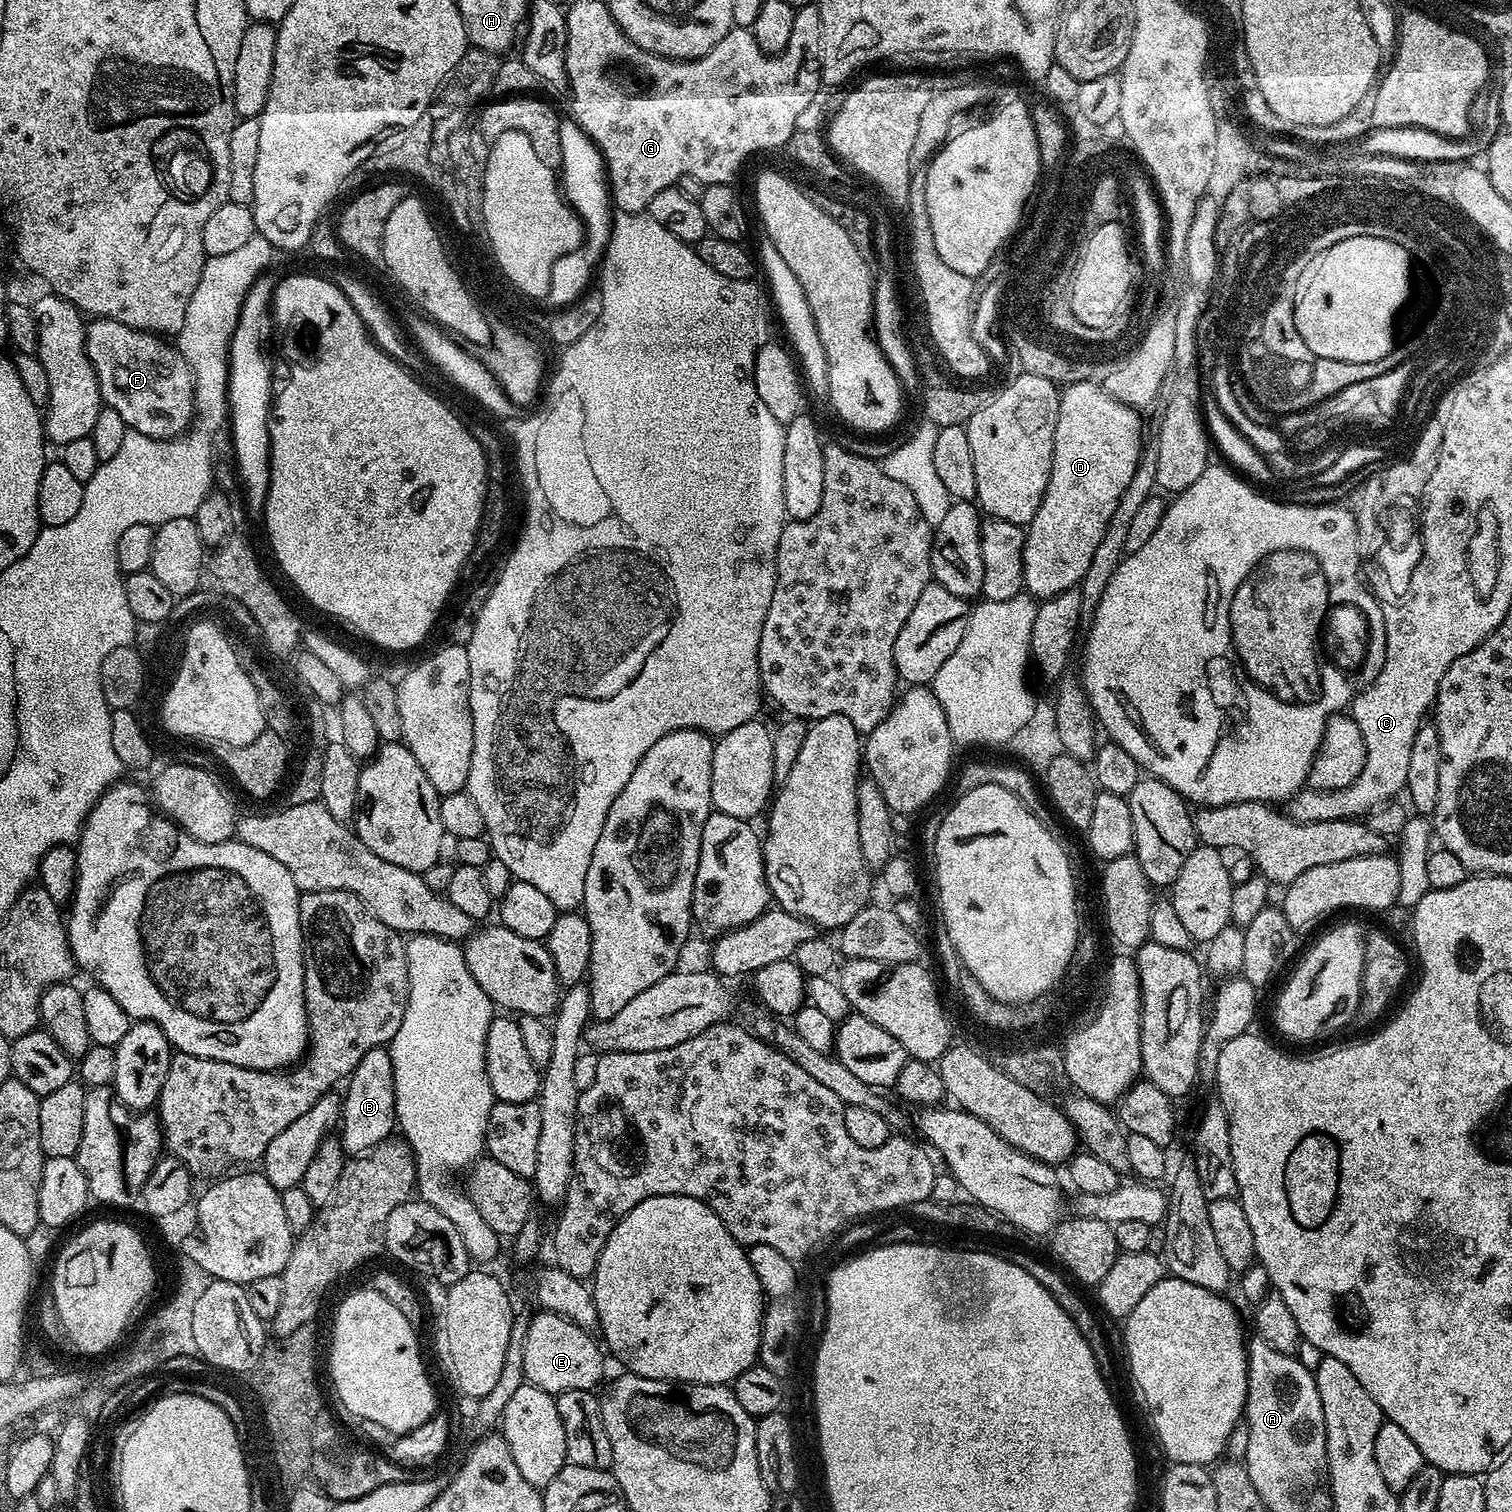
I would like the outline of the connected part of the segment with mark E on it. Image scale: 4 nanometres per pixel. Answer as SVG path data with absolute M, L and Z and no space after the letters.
M540 1310L537 1313L537 1316L531 1317L526 1331L522 1357L525 1381L553 1394L566 1390L595 1389L595 1384L604 1376L605 1356L597 1337L589 1329L580 1328L556 1312Z

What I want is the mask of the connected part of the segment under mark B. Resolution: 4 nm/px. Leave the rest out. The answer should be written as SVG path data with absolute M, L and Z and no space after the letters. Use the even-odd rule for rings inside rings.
M387 1047L366 1050L362 1062L354 1066L346 1081L348 1089L342 1092L342 1107L338 1121L340 1147L349 1157L355 1158L389 1139L397 1127L396 1091L392 1053Z

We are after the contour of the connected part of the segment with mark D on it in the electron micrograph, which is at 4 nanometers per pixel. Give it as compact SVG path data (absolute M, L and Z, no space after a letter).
M1091 380L1069 384L1060 392L1050 482L1038 506L1038 514L1034 514L1024 534L1024 587L1028 595L1037 601L1049 600L1054 594L1077 587L1089 569L1094 550L1101 542L1107 523L1113 517L1119 499L1139 464L1145 443L1144 432L1140 429L1140 416L1137 409L1118 402L1104 387Z

